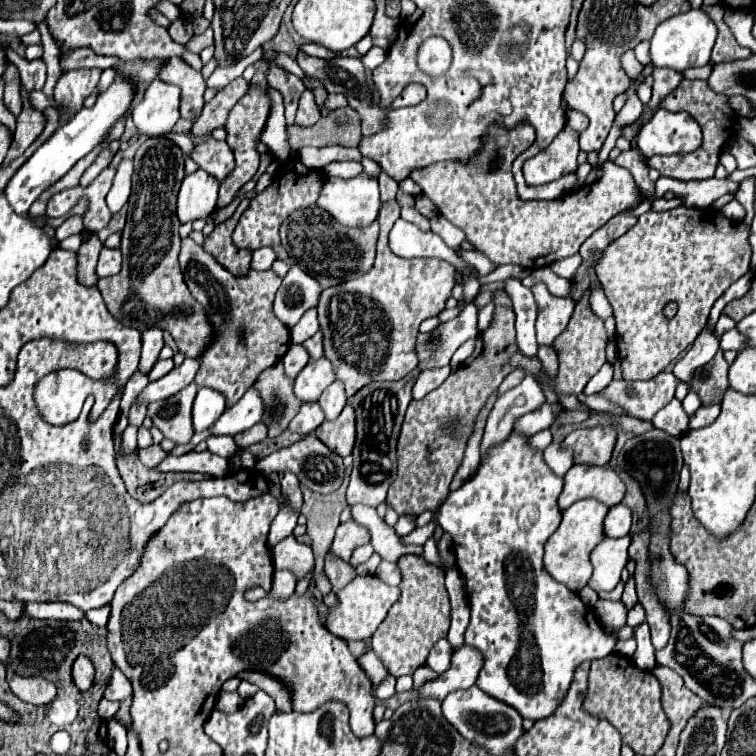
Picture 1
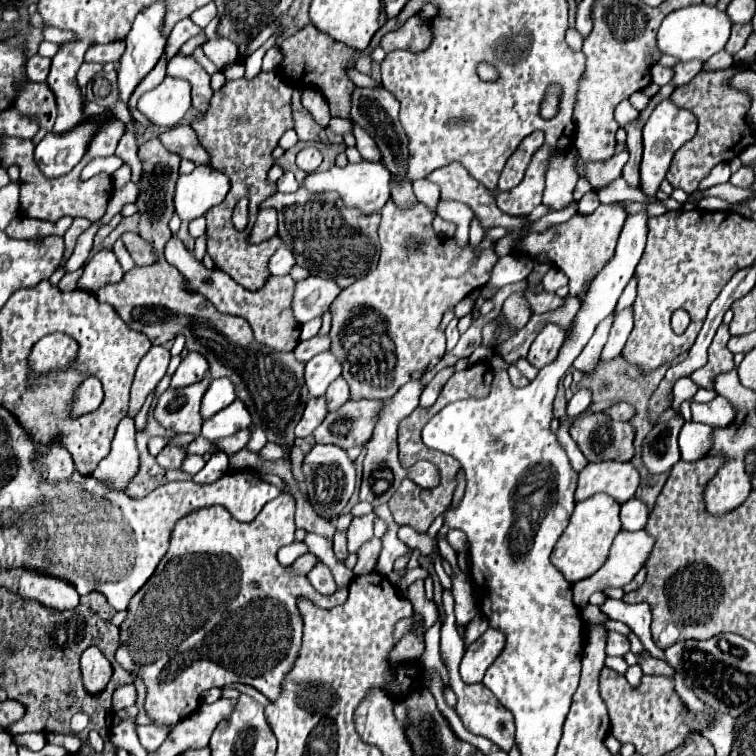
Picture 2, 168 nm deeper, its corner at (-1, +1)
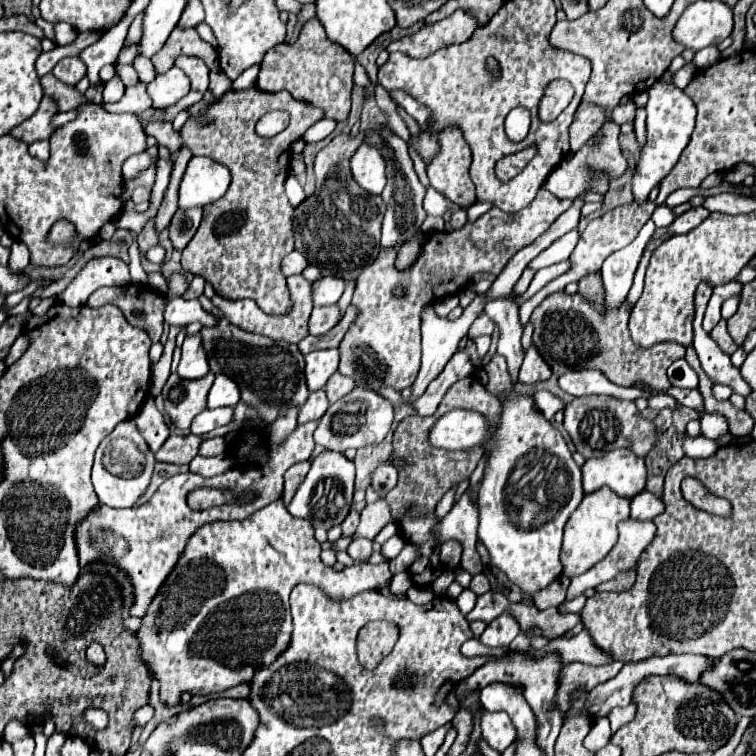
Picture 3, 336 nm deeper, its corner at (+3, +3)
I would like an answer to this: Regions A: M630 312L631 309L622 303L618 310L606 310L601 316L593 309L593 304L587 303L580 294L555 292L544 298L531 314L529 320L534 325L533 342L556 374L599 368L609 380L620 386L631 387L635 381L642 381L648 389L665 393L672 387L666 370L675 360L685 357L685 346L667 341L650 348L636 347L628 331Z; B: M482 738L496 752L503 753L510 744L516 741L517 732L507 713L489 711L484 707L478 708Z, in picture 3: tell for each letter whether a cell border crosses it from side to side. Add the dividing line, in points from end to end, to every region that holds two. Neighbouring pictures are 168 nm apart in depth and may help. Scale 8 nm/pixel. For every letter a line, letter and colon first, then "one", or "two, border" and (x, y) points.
A: one
B: one

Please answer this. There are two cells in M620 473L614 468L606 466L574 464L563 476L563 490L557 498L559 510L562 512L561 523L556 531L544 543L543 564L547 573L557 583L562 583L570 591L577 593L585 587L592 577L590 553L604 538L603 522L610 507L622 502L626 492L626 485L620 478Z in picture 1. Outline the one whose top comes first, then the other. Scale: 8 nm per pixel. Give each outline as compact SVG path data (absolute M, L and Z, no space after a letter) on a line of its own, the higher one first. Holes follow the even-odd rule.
M574 464L563 476L563 490L557 498L559 510L565 511L583 499L596 499L608 508L622 502L626 485L620 473L606 466Z
M596 499L577 501L562 511L559 527L544 543L543 564L547 573L557 583L562 583L570 591L577 593L592 577L590 553L604 538L603 522L609 508Z

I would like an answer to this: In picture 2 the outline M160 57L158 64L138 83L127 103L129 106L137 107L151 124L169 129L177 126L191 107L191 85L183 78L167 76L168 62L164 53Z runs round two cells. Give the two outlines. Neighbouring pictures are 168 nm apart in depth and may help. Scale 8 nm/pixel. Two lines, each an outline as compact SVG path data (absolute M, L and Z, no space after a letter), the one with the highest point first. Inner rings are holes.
M162 53L162 56L160 56L160 60L158 61L158 64L152 68L152 70L145 76L141 82L138 83L138 86L135 88L134 92L132 93L132 96L127 102L129 106L137 107L138 100L140 100L141 96L148 90L153 90L158 86L158 84L162 83L162 80L167 76L167 66L168 62L164 56L164 53Z
M166 76L161 84L138 100L138 110L151 124L166 129L177 126L191 107L191 85L183 78Z

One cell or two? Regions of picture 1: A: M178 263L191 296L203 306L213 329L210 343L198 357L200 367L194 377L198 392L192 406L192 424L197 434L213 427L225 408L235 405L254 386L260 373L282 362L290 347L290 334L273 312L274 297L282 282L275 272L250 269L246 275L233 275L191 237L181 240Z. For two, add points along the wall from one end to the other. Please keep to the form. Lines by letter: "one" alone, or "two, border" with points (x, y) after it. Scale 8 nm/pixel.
A: two, border (198, 388), (206, 386), (216, 390), (223, 397), (226, 407)

